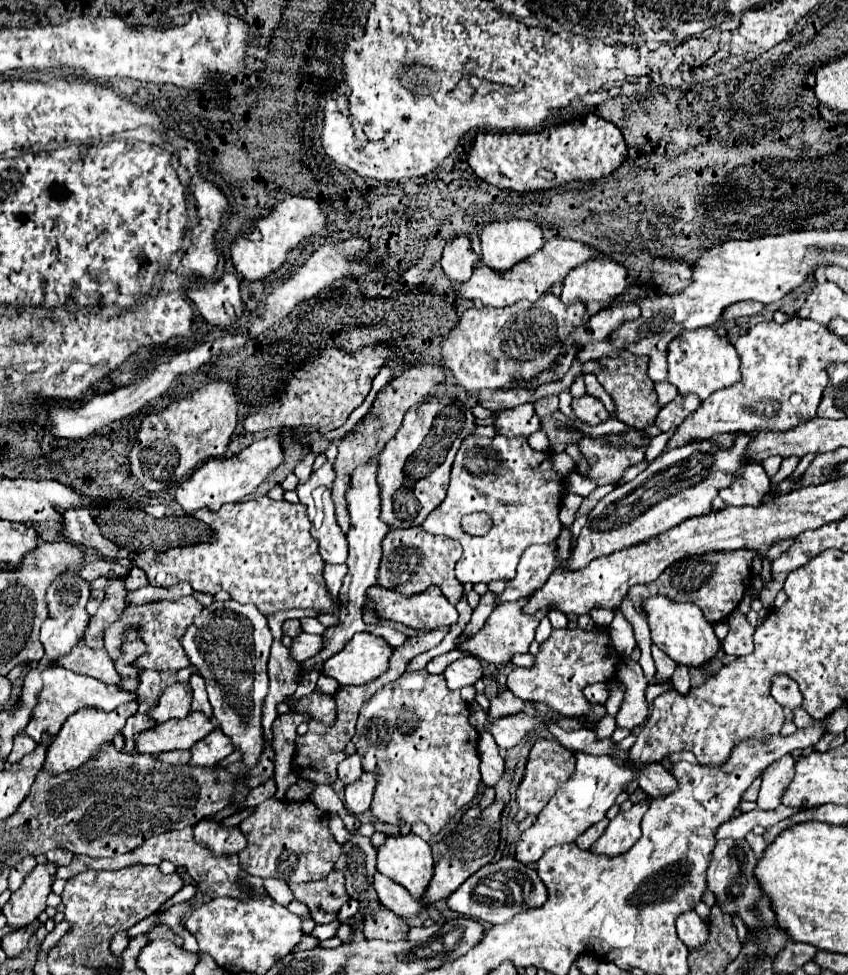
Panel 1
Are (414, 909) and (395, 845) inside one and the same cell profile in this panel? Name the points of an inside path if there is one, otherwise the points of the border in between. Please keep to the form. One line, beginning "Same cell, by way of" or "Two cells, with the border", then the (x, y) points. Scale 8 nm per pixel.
Two cells, with the border (377, 872), (405, 887), (410, 892), (413, 900), (419, 900)

